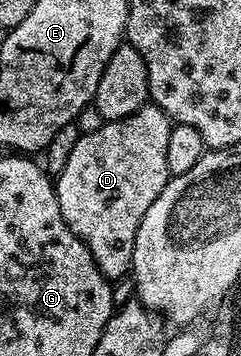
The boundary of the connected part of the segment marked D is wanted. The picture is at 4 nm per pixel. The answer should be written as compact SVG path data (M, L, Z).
M155 105L140 107L124 119L106 121L102 129L80 136L74 153L66 157L66 165L55 176L58 205L66 225L90 249L98 269L110 281L131 272L138 225L169 181L166 144L172 126L173 120Z

